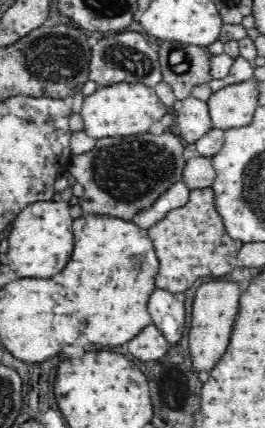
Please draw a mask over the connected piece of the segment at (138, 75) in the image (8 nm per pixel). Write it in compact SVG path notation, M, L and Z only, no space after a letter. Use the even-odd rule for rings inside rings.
M124 32L118 36L104 38L92 50L92 70L90 70L89 78L102 87L118 84L118 82L142 83L149 87L156 86L163 78L160 68L158 68L158 56L154 50L156 50L155 47L149 46L146 38L140 36L138 32ZM136 60L142 60L142 68L138 68Z

